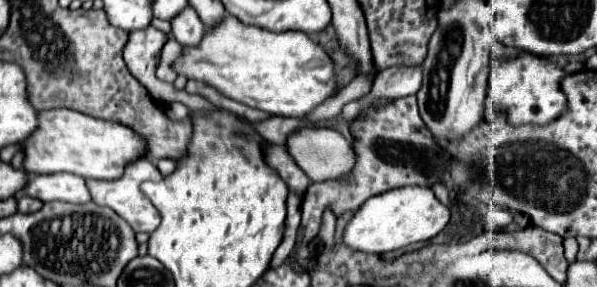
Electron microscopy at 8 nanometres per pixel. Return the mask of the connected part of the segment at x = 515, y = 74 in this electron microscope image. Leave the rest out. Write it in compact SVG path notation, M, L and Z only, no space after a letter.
M520 55L518 59L508 59L504 63L494 65L486 97L488 119L494 119L498 113L506 113L508 123L512 125L524 125L524 123L544 125L560 117L566 111L566 97L558 85L562 77L564 71L560 67L556 67L544 57L534 57L534 55Z

